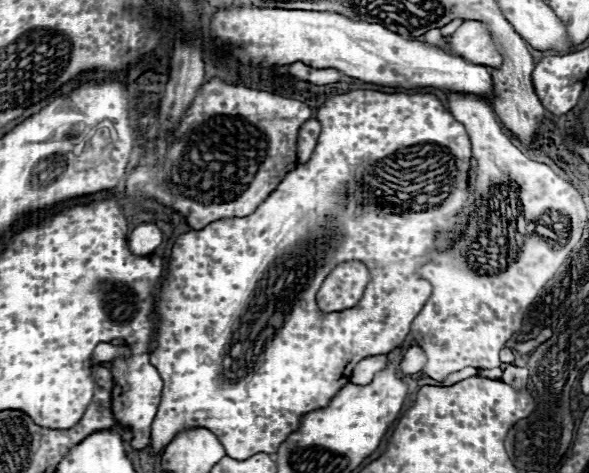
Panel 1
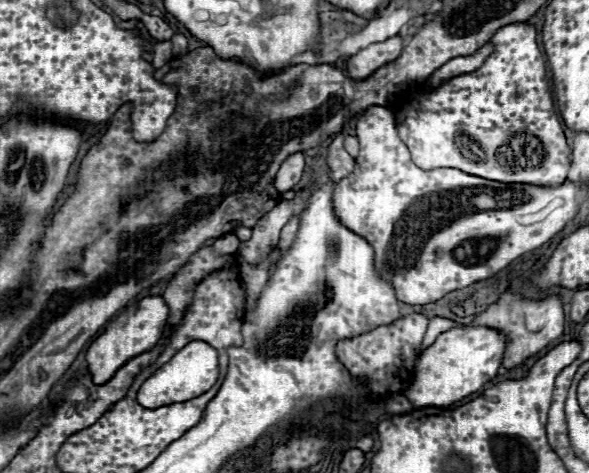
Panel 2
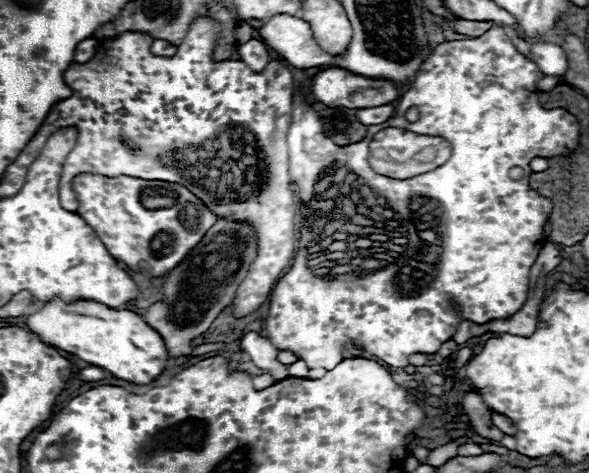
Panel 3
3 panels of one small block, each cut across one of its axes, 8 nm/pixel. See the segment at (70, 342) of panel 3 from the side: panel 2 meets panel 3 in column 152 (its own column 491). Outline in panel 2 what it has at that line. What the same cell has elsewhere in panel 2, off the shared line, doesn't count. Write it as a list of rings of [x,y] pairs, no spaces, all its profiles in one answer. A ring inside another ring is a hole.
[[[452,328],[446,334],[440,334],[436,342],[420,354],[414,368],[414,380],[404,390],[404,396],[412,402],[414,408],[450,406],[462,400],[464,396],[480,390],[498,374],[504,346],[504,336],[498,330]]]

